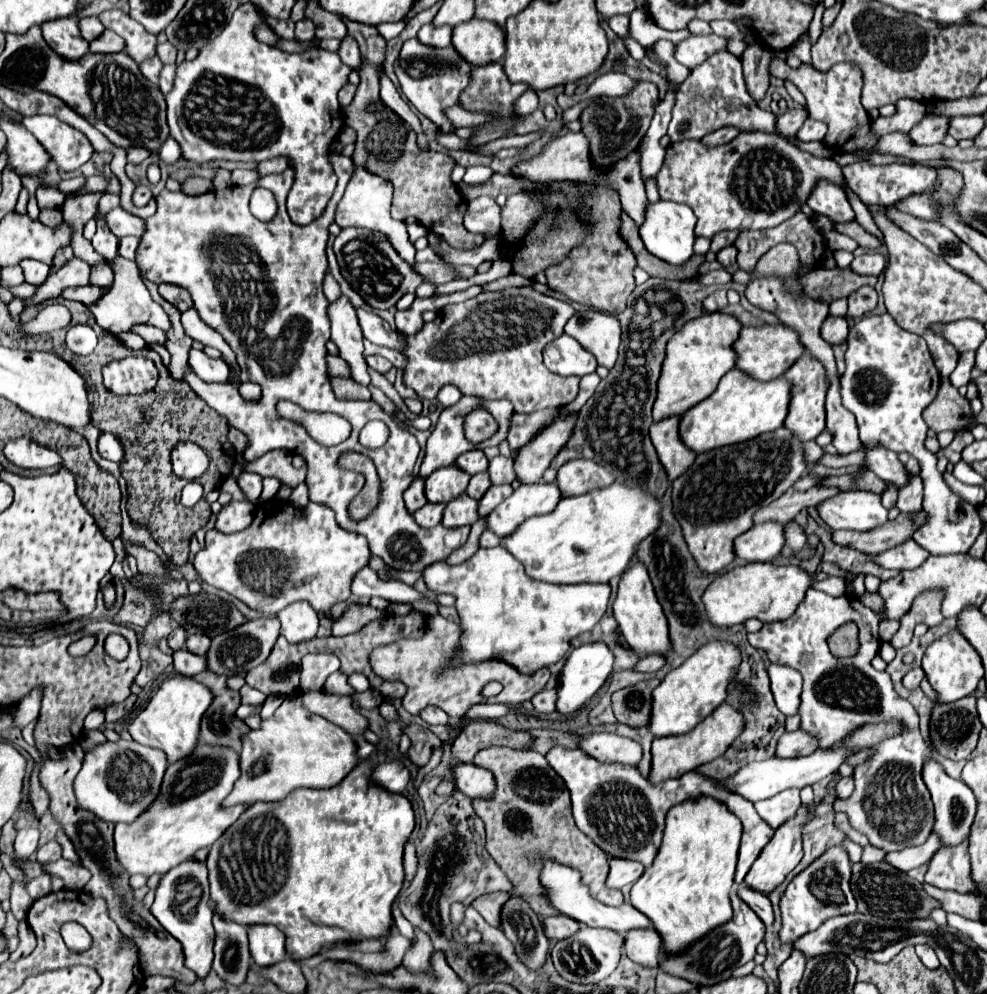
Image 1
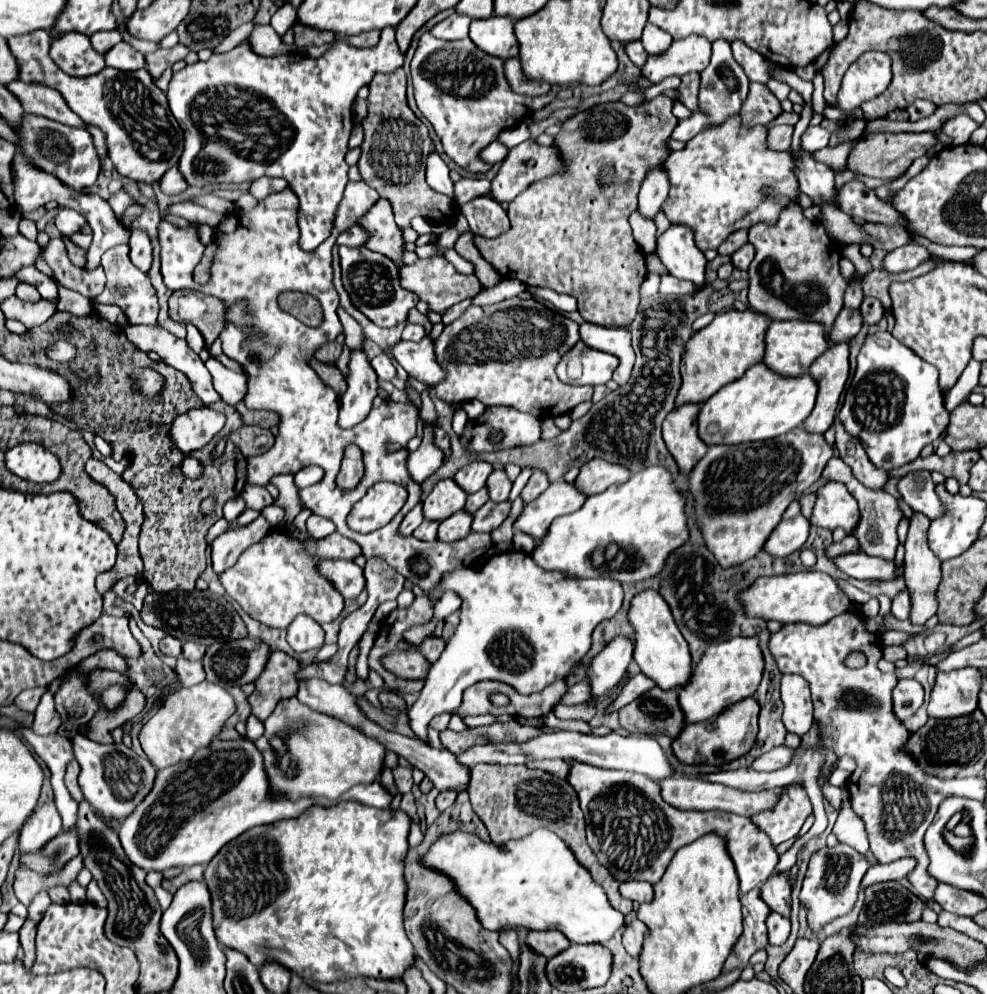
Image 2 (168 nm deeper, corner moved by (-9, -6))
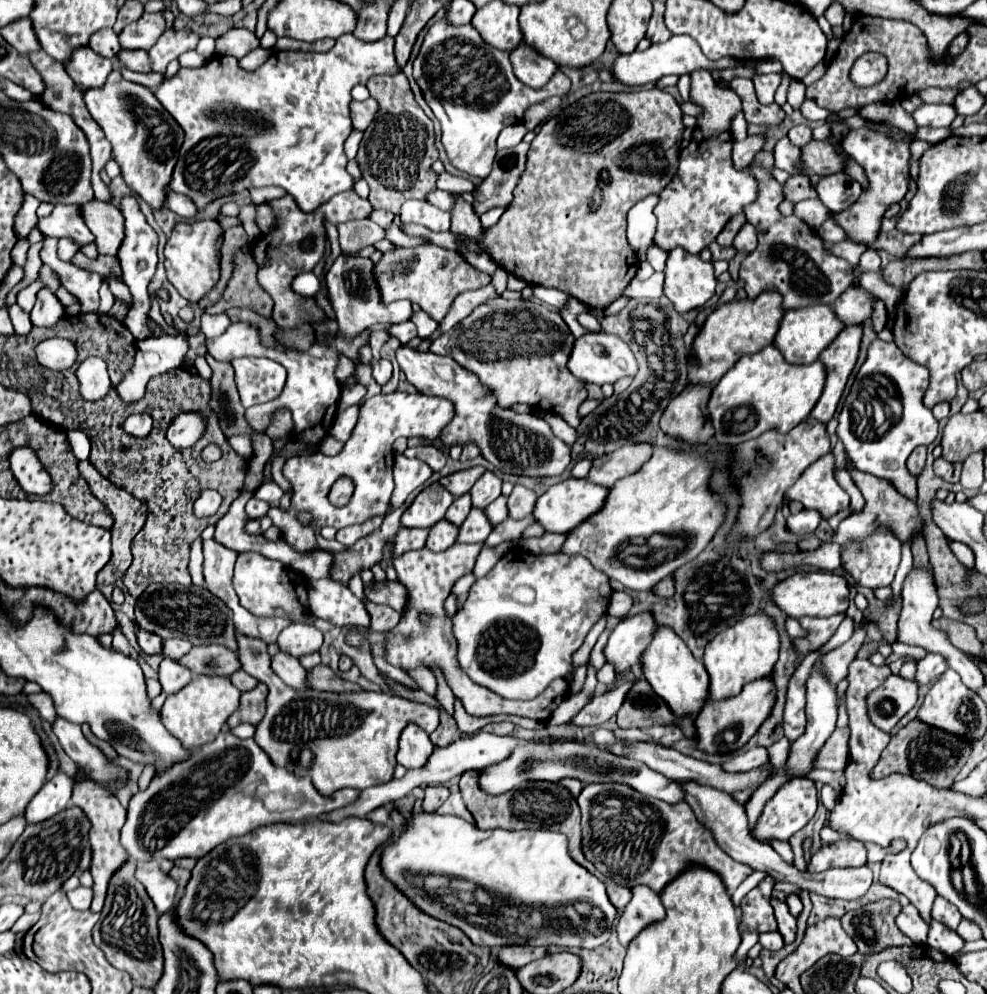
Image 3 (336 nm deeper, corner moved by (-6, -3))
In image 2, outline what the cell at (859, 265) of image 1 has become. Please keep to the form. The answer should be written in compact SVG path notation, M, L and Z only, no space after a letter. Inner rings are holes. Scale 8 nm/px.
M911 242L907 246L901 246L893 252L889 252L887 258L883 260L883 268L889 272L905 272L905 270L917 268L921 262L927 262L931 258L933 258L933 254L925 246Z

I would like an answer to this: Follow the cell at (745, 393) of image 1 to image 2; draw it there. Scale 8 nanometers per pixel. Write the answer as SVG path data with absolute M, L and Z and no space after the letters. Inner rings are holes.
M757 362L733 384L723 386L703 406L697 418L699 436L705 444L741 444L755 440L769 440L797 428L813 410L817 396L817 382L809 376L781 376Z

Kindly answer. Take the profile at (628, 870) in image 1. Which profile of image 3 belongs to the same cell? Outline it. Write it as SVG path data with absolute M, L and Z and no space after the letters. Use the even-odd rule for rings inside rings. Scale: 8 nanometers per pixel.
M636 885L632 887L632 899L626 905L626 909L622 911L616 931L618 931L618 939L620 943L628 943L648 925L654 921L664 919L664 907L660 903L660 897L656 891L652 891L646 885Z

